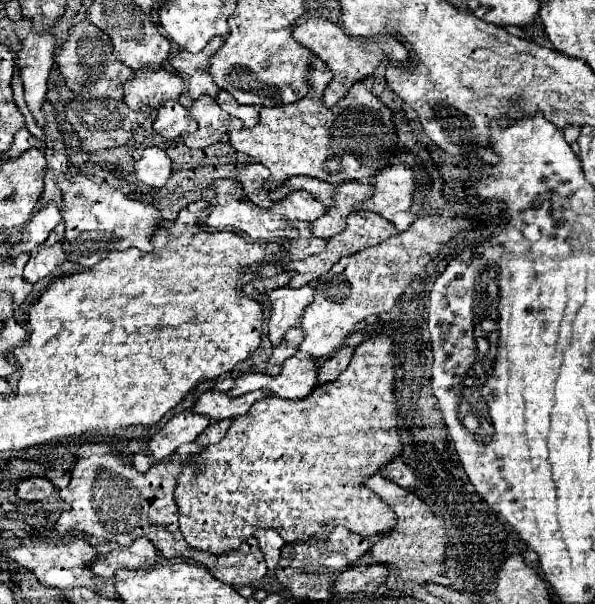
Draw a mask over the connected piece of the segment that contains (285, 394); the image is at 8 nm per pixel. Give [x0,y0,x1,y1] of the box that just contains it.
[265,357,319,399]

